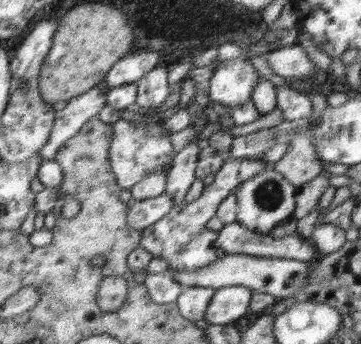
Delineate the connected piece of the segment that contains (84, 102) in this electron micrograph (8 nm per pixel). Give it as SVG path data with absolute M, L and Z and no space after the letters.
M94 86L81 96L68 100L59 110L51 139L39 151L39 156L44 160L54 160L58 149L74 137L85 123L102 113L106 103L105 93L99 86Z

